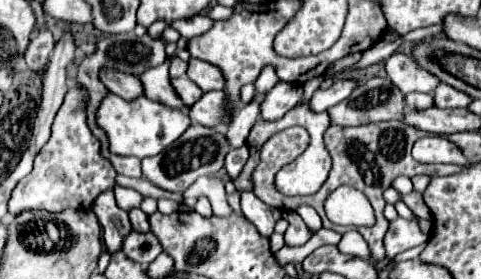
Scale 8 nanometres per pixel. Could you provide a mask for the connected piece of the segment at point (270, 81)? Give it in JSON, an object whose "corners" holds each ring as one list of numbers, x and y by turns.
{"corners":[[265,67,265,69,261,71,261,77,255,81,255,87,257,87,257,91,261,91,263,95,267,95,277,83,279,83,279,79,275,77,273,67]]}

